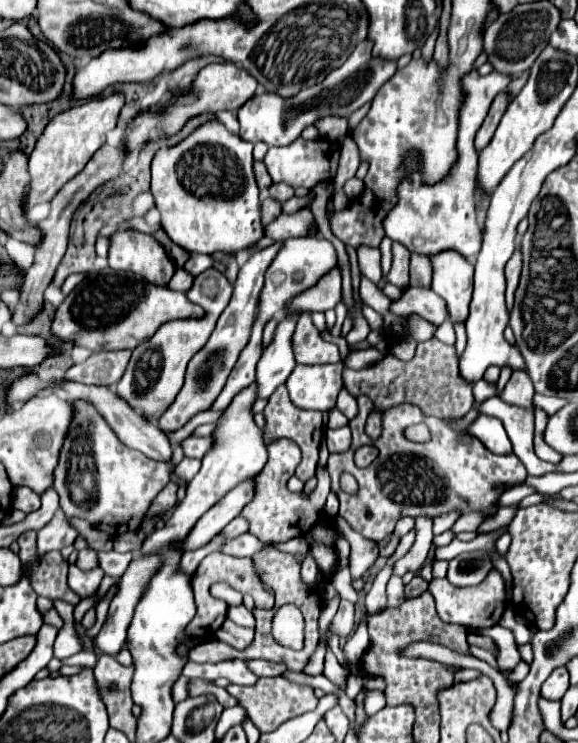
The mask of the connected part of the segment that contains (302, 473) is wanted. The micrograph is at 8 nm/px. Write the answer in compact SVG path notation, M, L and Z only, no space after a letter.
M280 385L274 395L270 397L266 409L264 409L264 415L266 415L266 437L264 441L270 443L270 435L286 435L288 439L292 439L294 443L298 443L298 447L302 449L302 463L298 465L296 469L296 477L300 481L308 481L314 477L314 471L316 471L316 465L318 465L318 447L320 447L320 441L324 437L324 419L322 415L324 413L318 413L318 411L302 411L298 409L296 405L292 405L290 397L288 397L288 389L286 385Z

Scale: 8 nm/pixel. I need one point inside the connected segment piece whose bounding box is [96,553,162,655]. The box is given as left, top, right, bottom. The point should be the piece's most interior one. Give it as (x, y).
(112, 635)

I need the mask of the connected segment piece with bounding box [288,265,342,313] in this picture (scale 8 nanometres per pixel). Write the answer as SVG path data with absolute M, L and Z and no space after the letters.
M336 265L330 273L326 273L326 277L322 277L322 281L318 281L318 285L312 285L310 289L306 289L306 293L300 293L298 297L294 297L294 301L290 301L288 311L328 311L334 309L342 299L342 271L340 265Z

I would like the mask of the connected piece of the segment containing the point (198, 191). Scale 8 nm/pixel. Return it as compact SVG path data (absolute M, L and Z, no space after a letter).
M212 119L196 127L178 145L156 151L152 193L162 215L162 229L176 245L194 253L236 253L264 235L258 185L252 173L252 147Z

